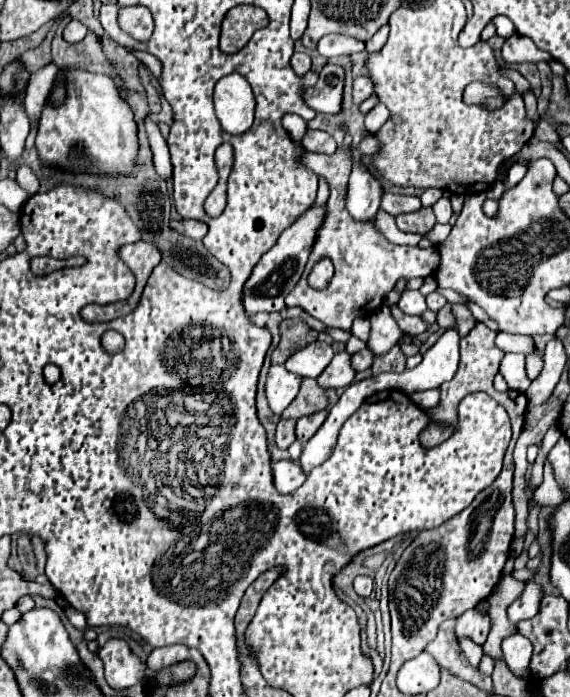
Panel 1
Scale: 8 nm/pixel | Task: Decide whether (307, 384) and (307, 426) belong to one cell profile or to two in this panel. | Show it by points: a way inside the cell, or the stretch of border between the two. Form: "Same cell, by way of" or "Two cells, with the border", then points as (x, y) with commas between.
Two cells, with the border (296, 421), (299, 418), (310, 416), (311, 414), (315, 414), (315, 412), (320, 412), (321, 410), (325, 409)

